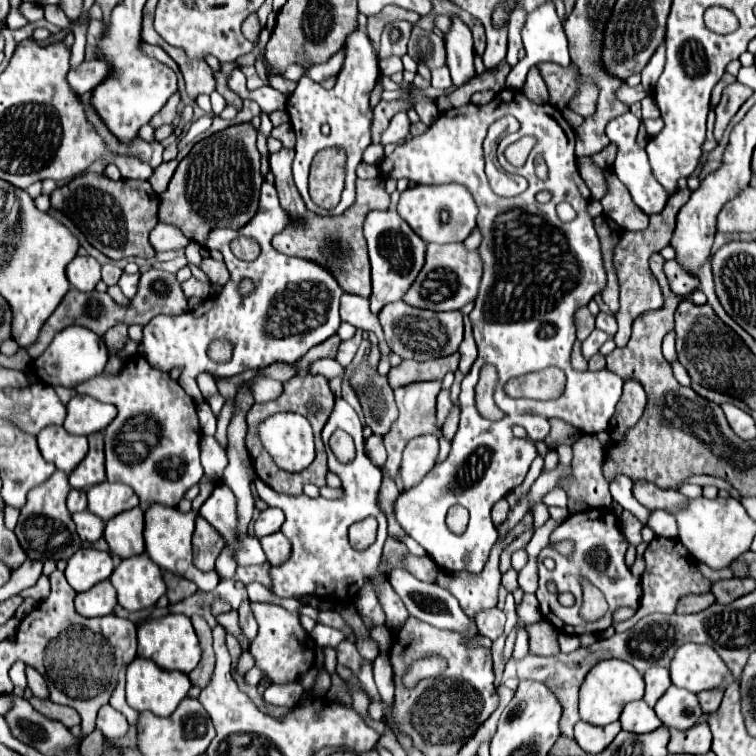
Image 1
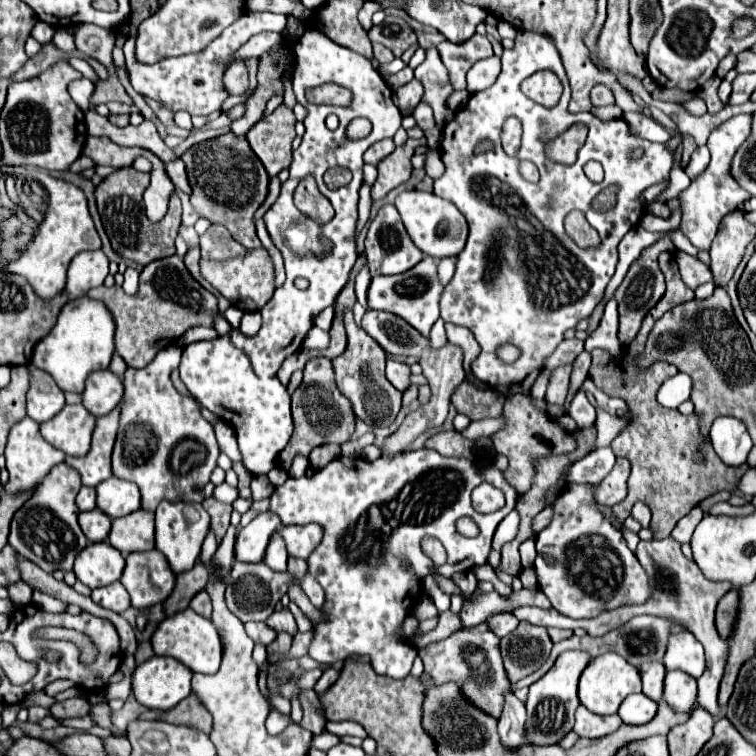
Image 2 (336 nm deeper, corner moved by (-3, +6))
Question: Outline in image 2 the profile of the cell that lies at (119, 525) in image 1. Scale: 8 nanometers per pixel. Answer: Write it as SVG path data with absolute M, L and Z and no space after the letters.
M137 509L125 517L113 519L113 527L109 533L109 543L121 553L133 551L151 551L155 549L153 537L153 511Z

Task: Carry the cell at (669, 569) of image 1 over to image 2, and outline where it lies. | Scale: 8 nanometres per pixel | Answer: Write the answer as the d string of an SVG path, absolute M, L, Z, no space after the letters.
M667 537L667 539L651 539L651 541L639 541L637 545L637 559L639 563L643 565L643 569L647 571L649 579L651 579L651 585L653 585L653 597L645 603L645 605L629 605L625 609L613 609L609 613L601 613L601 617L595 617L595 619L569 619L561 613L557 613L555 609L539 609L539 607L517 607L513 609L511 613L519 619L519 621L527 621L527 623L533 623L533 625L543 625L543 627L565 627L565 629L577 629L577 627L583 627L589 631L591 637L601 637L621 625L625 625L625 621L629 621L631 617L635 615L657 615L657 617L665 617L669 621L675 621L683 627L687 627L699 641L701 645L705 647L705 659L707 659L707 669L705 673L697 679L697 685L699 685L699 697L697 697L697 703L709 711L715 719L721 719L725 717L721 707L719 707L719 701L717 701L717 693L719 693L719 683L721 683L721 677L723 677L723 667L725 667L725 659L727 659L727 645L725 641L719 637L713 621L715 621L715 607L717 607L717 601L733 589L733 585L729 581L709 581L703 577L703 573L697 569L697 565L693 565L693 561L689 561L681 549L681 545L673 539L673 537Z

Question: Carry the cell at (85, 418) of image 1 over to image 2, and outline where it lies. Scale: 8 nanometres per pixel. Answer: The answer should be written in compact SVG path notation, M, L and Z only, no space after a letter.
M111 371L91 373L83 391L83 405L95 417L107 415L123 397L123 383Z

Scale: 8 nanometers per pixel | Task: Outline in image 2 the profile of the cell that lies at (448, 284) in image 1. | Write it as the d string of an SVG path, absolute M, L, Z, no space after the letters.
M425 257L417 267L389 277L373 277L369 285L369 309L381 309L403 317L419 333L429 335L429 329L439 319L439 301L443 295L443 285L437 275L437 259Z

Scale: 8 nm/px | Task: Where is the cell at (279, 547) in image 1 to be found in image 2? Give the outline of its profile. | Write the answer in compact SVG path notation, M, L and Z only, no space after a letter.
M303 525L303 527L281 527L279 529L289 557L307 559L309 553L319 545L321 541L321 527L319 525Z

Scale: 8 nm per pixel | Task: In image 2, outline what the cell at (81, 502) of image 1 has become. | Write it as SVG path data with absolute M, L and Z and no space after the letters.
M81 487L77 495L77 507L81 511L91 511L95 507L95 489L93 487Z

